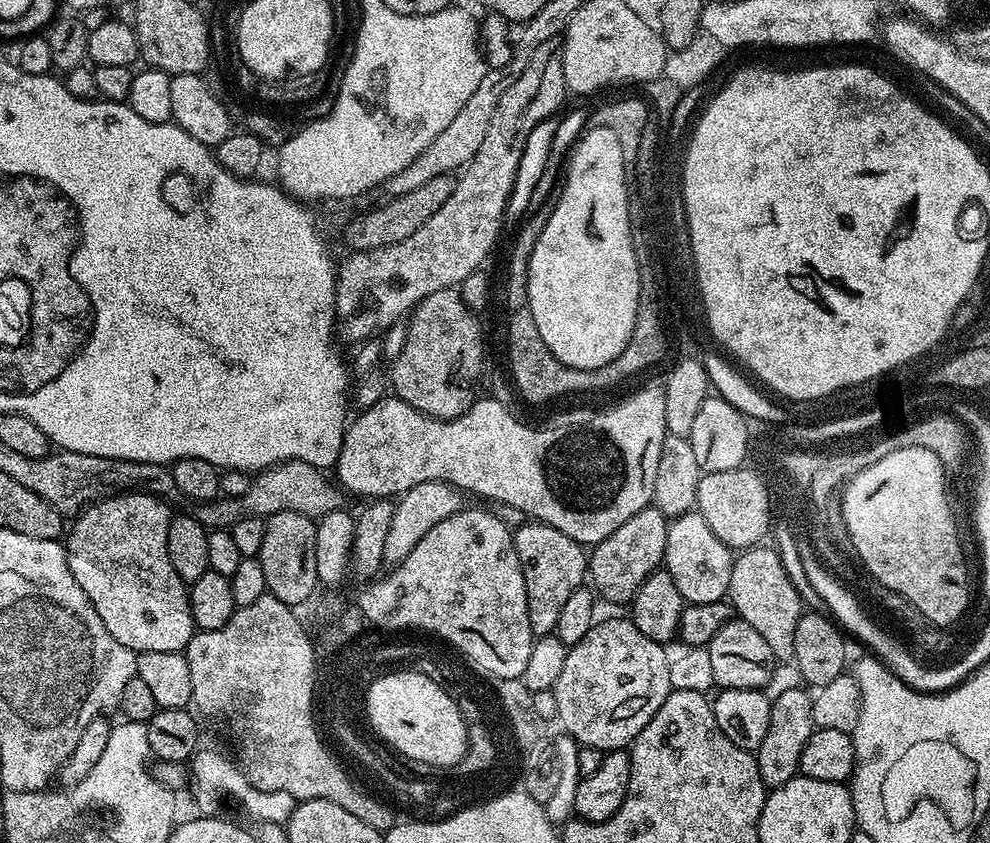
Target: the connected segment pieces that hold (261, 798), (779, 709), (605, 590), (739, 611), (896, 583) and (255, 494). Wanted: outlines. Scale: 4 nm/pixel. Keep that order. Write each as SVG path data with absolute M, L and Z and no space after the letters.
M201 747L197 749L197 752L189 761L188 769L190 775L190 792L194 794L194 800L199 808L198 812L204 816L215 815L219 811L217 809L220 806L220 796L226 796L228 798L233 797L250 817L256 819L256 822L285 825L298 803L293 796L286 793L286 791L258 790L257 787L254 787L251 782L249 782L249 779L246 778L240 766L236 764L233 759L229 757L227 759L222 753L210 748Z
M801 687L784 688L777 696L771 697L770 727L766 730L766 738L762 738L762 746L758 746L754 753L765 789L782 786L799 773L802 750L806 750L806 742L810 742L816 728L812 717L813 693L807 687Z
M649 506L638 510L634 518L626 518L610 538L602 538L602 542L594 545L588 558L587 575L601 601L627 605L635 598L642 582L663 565L669 523L662 510Z
M764 547L745 548L733 559L726 600L739 619L762 634L777 661L791 661L795 650L795 630L802 615L800 595L798 590L794 590L794 582L790 582L790 574L786 574L786 568L782 566L779 552L775 547Z
M922 446L893 447L887 451L881 461L874 462L869 468L861 468L843 485L841 512L844 515L846 530L856 548L859 563L868 567L868 572L877 580L878 585L892 592L904 595L926 619L939 626L952 626L952 623L968 608L968 568L964 565L964 548L960 545L960 536L956 533L956 520L952 517L952 508L948 505L948 484L944 481L946 469L943 462L933 452Z
M285 460L282 464L274 464L264 469L251 481L249 490L243 496L242 504L239 499L217 498L208 503L201 503L195 509L196 519L203 522L209 530L228 530L232 524L240 519L242 509L250 516L263 516L265 518L278 514L282 510L294 510L298 514L306 514L319 518L337 511L340 503L346 499L345 493L331 479L328 480L323 471L301 460Z

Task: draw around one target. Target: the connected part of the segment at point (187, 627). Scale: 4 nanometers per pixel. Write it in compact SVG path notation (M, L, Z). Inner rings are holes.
M121 492L119 496L107 496L88 505L75 517L76 525L66 536L66 551L70 574L74 574L74 582L86 590L86 598L98 610L98 618L102 618L102 626L122 642L131 652L184 652L190 638L198 629L188 601L189 585L178 578L178 570L174 570L174 562L170 562L168 535L173 509L168 509L167 499L152 496L148 492Z

